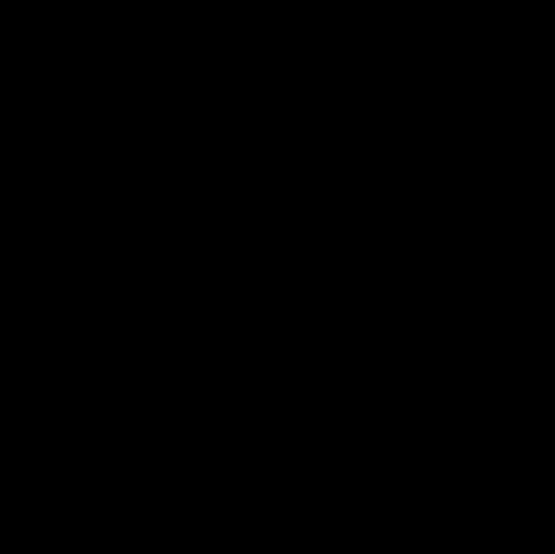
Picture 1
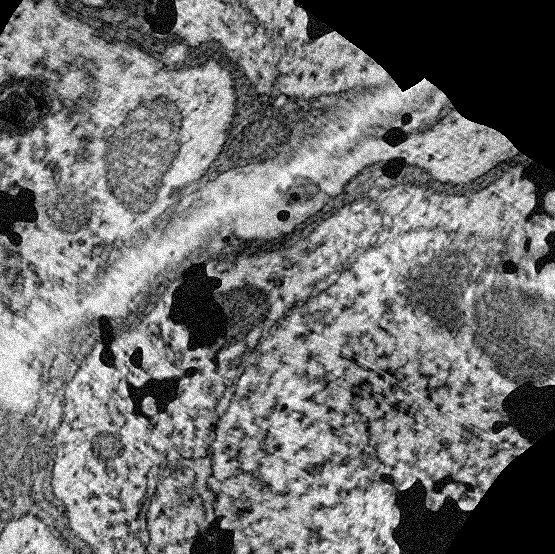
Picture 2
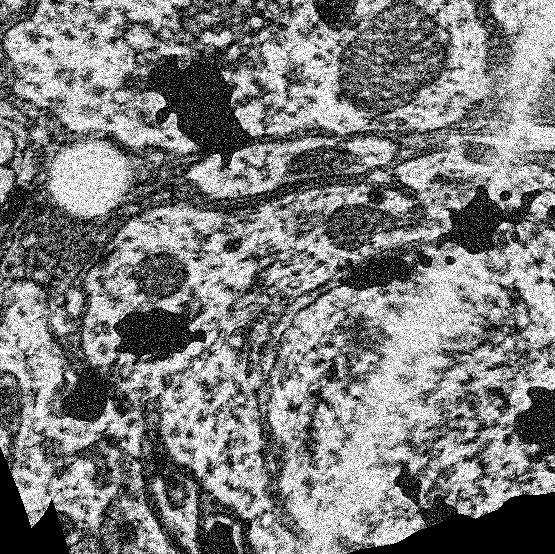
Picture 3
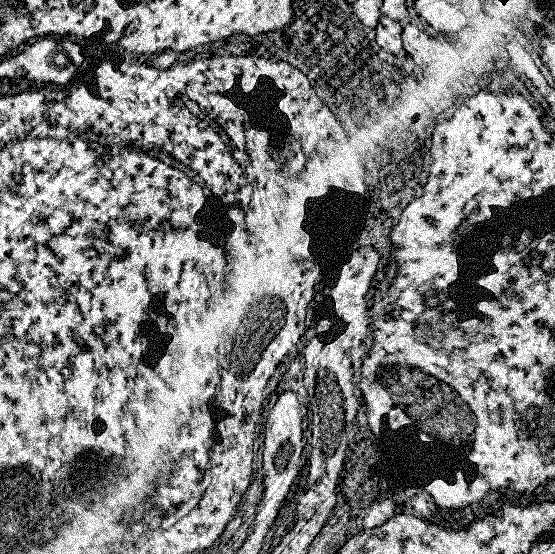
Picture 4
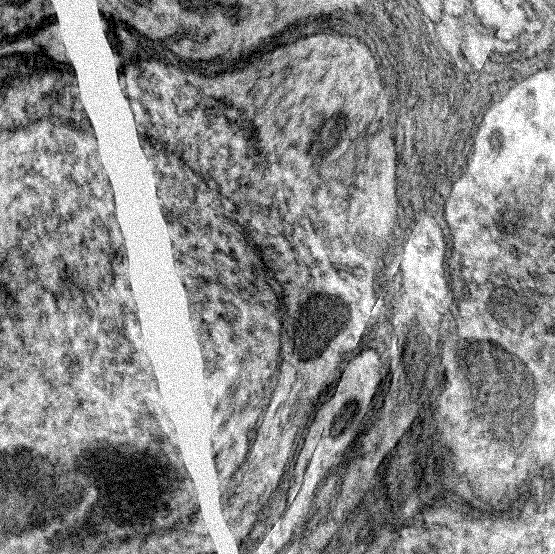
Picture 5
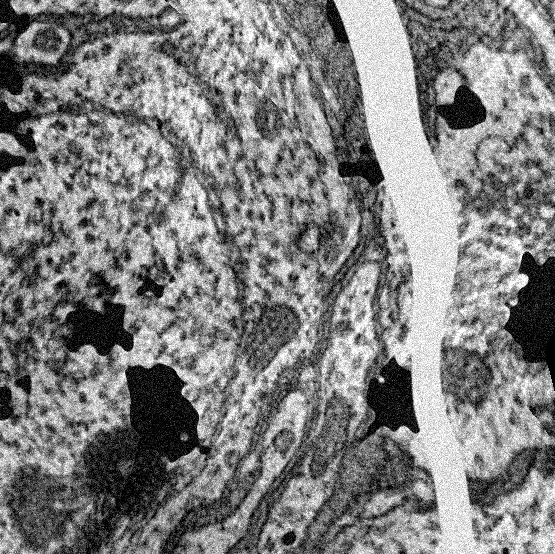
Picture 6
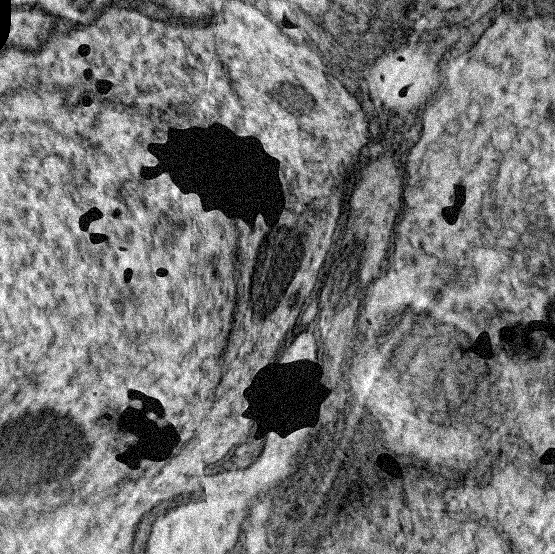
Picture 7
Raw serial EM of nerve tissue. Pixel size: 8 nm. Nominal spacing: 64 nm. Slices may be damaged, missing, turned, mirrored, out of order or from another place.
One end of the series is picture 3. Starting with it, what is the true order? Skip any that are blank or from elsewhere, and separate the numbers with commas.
3, 7, 2, 5, 4, 6

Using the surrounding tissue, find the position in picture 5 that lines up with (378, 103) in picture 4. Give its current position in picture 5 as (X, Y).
(430, 94)

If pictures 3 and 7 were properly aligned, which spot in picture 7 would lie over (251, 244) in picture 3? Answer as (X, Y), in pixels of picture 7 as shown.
(300, 168)

